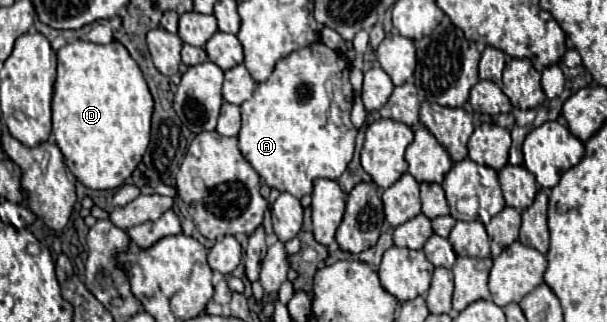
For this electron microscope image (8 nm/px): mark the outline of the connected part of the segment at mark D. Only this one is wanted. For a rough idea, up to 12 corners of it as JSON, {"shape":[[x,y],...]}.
{"shape":[[119,43],[57,51],[52,135],[89,189],[148,148],[153,97]]}

